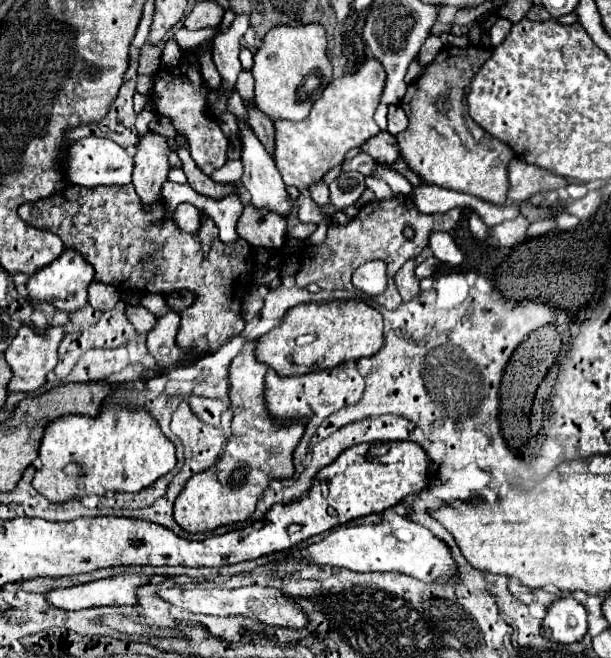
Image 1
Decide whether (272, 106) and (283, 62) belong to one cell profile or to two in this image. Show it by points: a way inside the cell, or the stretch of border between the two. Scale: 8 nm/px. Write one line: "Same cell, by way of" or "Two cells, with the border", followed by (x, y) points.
Same cell, by way of (266, 96)

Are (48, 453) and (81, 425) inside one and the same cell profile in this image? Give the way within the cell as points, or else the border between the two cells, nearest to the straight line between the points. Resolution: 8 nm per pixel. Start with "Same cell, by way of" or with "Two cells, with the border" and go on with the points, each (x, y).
Same cell, by way of (63, 443)

